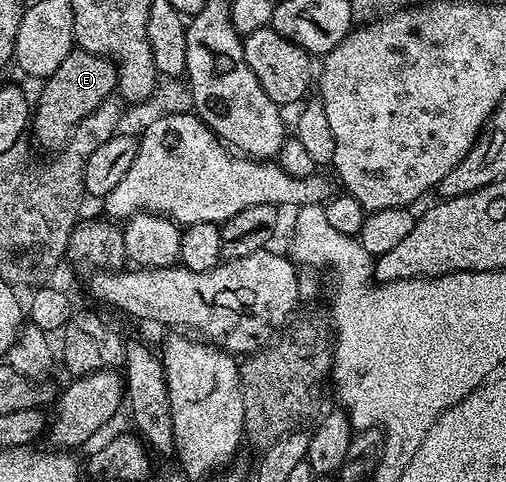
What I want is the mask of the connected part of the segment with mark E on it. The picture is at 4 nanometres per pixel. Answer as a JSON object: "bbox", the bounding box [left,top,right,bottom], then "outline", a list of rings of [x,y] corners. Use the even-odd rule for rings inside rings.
{"bbox":[31,49,118,151],"outline":[[[75,49],[70,52],[68,57],[64,57],[64,61],[60,61],[60,69],[56,69],[56,73],[47,76],[43,82],[43,89],[36,104],[31,118],[31,132],[37,143],[51,151],[59,150],[68,140],[74,128],[86,116],[90,116],[100,104],[108,99],[117,88],[118,68],[111,60],[104,55],[96,53],[88,53],[81,49]]]}

